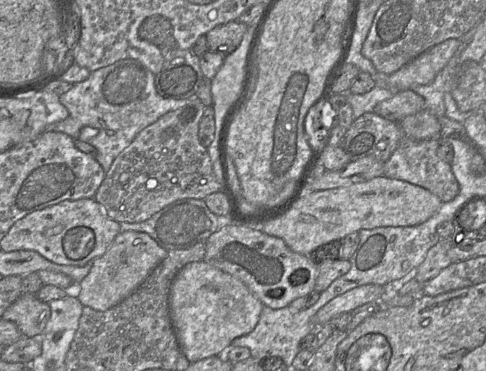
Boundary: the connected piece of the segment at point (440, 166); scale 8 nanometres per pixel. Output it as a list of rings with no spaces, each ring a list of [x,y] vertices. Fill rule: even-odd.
[[[424,109],[406,116],[399,125],[404,136],[391,157],[384,162],[383,176],[423,187],[439,197],[442,202],[453,200],[459,194],[460,187],[450,163],[442,160],[437,153],[441,137],[438,118],[430,110]]]

